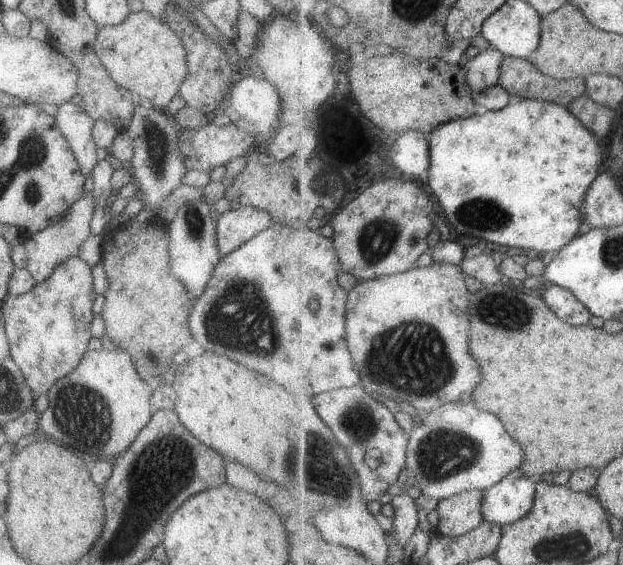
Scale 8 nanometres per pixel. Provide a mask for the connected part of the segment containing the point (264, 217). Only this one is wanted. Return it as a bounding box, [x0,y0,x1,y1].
[215,207,273,256]

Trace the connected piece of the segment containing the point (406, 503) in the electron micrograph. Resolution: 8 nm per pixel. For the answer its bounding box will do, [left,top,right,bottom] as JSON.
[391,494,420,546]

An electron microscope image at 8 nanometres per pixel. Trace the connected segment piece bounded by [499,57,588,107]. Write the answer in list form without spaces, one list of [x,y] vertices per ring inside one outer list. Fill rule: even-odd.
[[[507,57],[501,66],[499,85],[505,87],[516,99],[537,99],[557,103],[569,107],[576,98],[587,95],[588,85],[585,77],[572,79],[556,79],[542,73],[532,59]]]

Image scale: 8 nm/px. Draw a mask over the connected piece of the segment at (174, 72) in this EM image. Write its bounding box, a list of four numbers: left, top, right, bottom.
[93,11,187,111]

